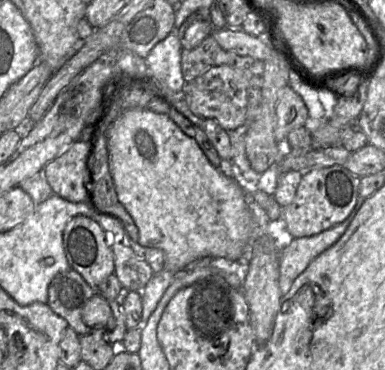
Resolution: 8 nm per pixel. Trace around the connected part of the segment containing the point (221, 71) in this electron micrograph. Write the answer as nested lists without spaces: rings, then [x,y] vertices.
[[[214,66],[185,83],[184,91],[190,110],[205,119],[214,119],[226,131],[243,128],[246,124],[247,78],[237,68]]]

